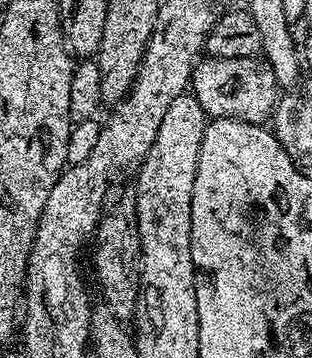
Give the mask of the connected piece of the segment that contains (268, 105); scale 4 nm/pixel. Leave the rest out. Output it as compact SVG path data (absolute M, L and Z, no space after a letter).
M207 56L195 67L193 93L208 119L236 118L239 122L263 124L274 115L281 97L281 87L273 76L273 68L262 57Z

